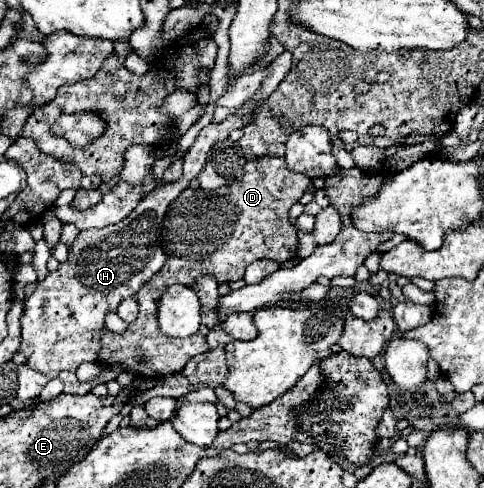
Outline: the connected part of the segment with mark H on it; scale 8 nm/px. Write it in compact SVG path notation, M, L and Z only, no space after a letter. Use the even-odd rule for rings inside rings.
M283 51L269 63L269 75L263 79L261 89L245 101L237 113L231 113L221 123L211 123L201 129L191 149L185 153L183 177L173 183L163 183L149 195L145 195L139 205L115 225L103 229L85 229L77 235L75 243L69 247L69 259L59 265L57 271L49 273L41 281L35 293L25 301L25 311L21 315L21 345L19 351L27 357L27 365L37 369L47 379L59 377L61 371L75 373L81 363L95 363L101 349L101 331L105 329L105 313L115 311L123 299L133 297L141 285L145 285L167 261L161 249L161 225L167 205L179 197L183 189L189 187L191 179L197 177L205 165L207 153L213 143L229 137L233 129L241 129L253 121L261 105L277 89L279 81L291 69L291 53ZM253 103L253 107L249 107Z

